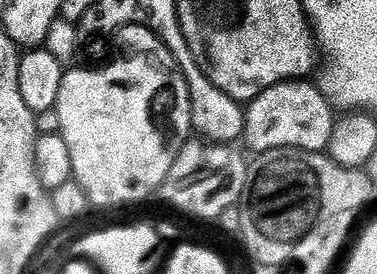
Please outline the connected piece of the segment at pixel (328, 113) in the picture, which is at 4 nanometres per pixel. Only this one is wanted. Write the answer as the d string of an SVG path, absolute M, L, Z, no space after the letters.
M310 82L277 84L261 92L256 99L249 101L245 109L244 144L251 148L251 153L261 154L277 148L303 148L305 152L325 153L329 149L332 130L336 123L335 109L315 85L313 88L306 83Z

